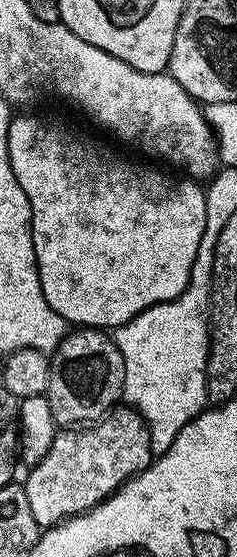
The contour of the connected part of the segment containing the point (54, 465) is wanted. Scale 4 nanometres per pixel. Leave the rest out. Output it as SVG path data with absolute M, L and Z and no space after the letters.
M125 404L110 410L100 422L86 425L84 428L62 429L55 434L47 454L38 463L30 465L27 470L29 475L23 478L27 501L31 504L31 512L35 515L38 526L58 526L67 518L86 514L104 498L114 494L128 478L134 478L139 472L147 469L153 463L154 457L153 448L149 444L149 425L141 419L136 410Z

